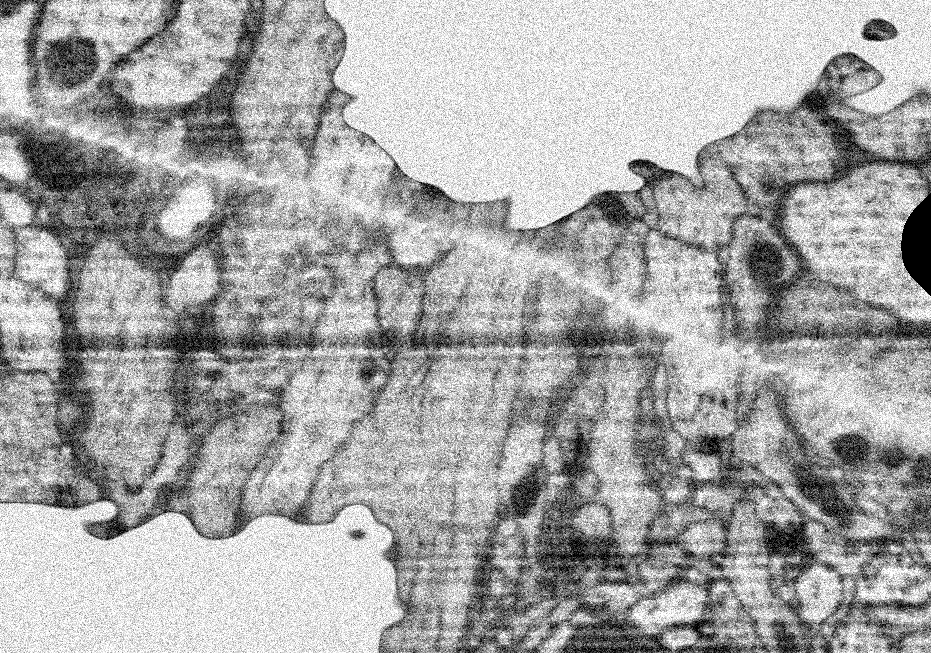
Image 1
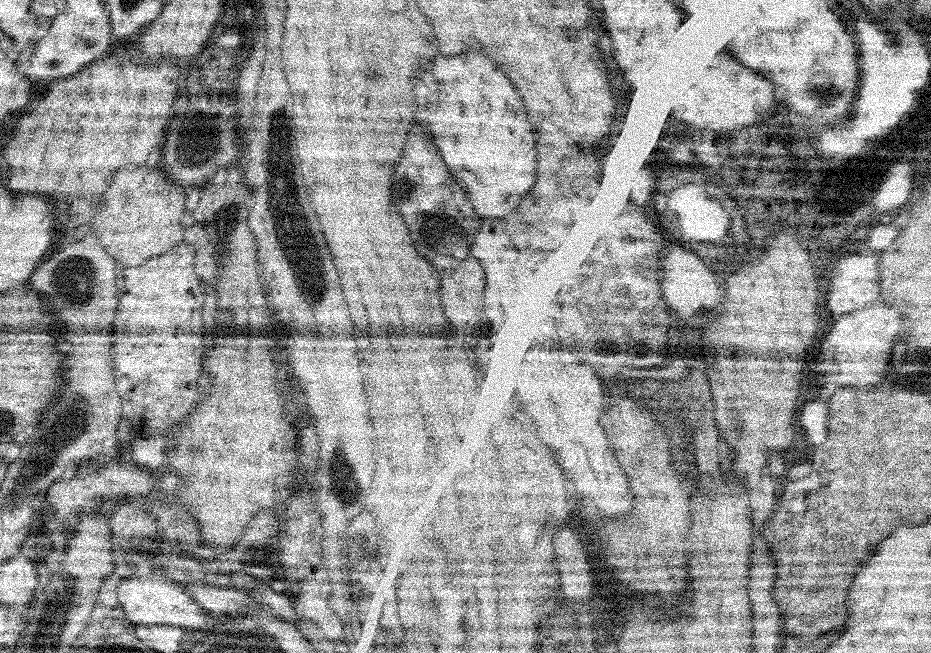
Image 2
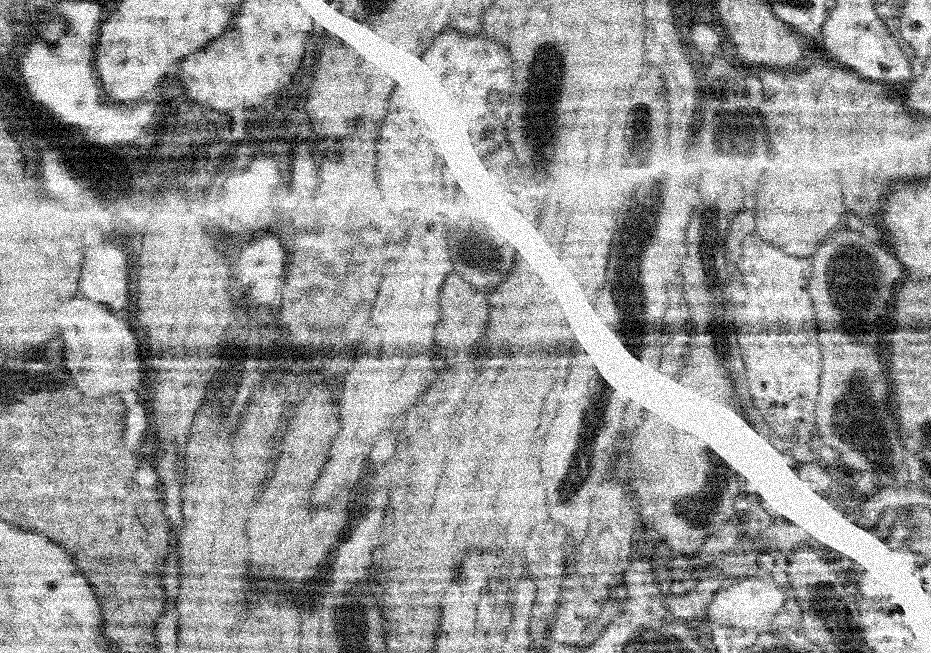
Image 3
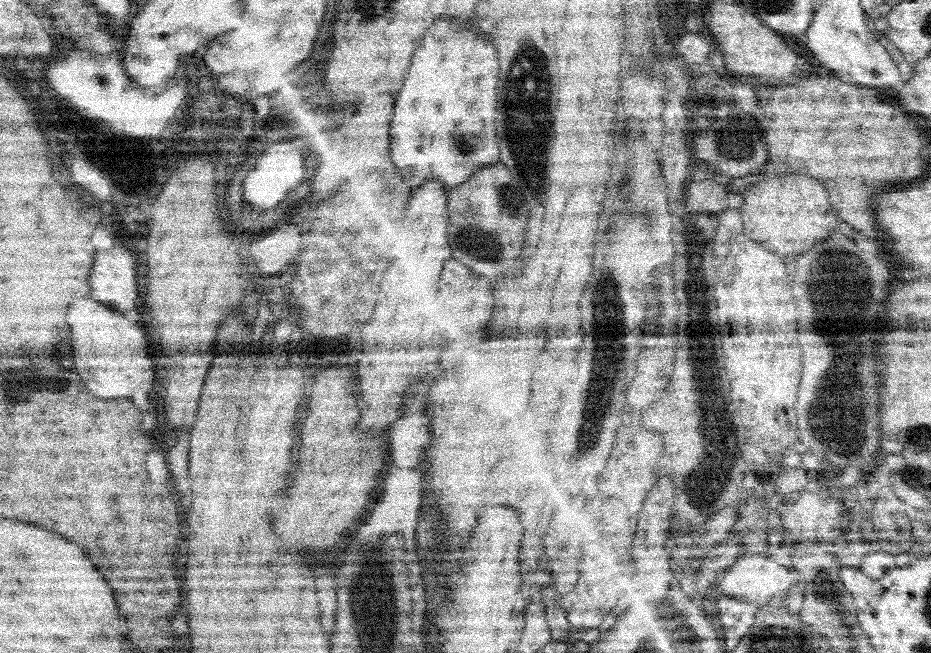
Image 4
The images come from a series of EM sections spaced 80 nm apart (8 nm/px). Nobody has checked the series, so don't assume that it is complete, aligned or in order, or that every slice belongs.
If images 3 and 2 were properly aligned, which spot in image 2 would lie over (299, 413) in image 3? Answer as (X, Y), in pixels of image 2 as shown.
(639, 404)

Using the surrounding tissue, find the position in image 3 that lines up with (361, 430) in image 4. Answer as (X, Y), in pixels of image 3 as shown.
(347, 439)

